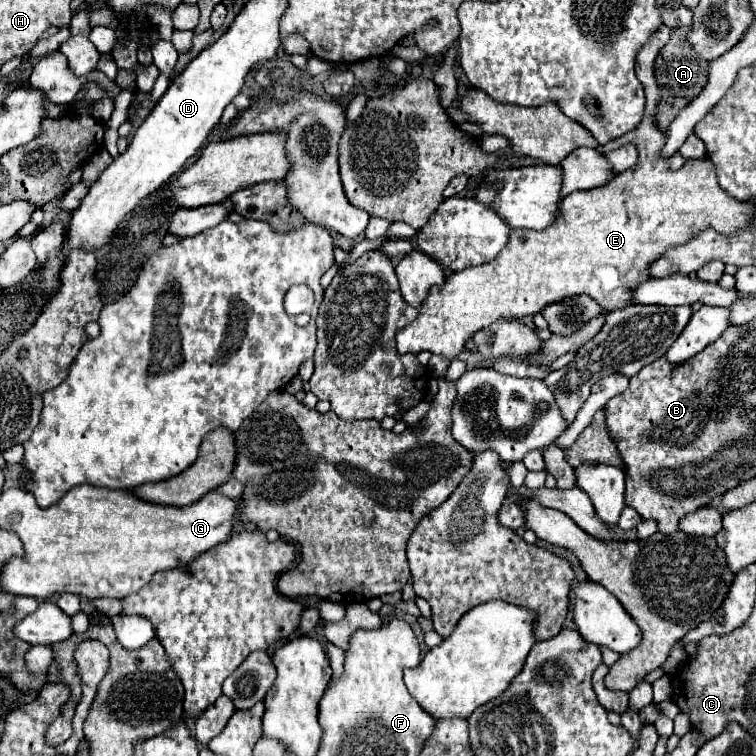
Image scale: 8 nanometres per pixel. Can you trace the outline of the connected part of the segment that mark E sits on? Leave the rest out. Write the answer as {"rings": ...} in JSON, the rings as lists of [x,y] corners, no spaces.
{"rings":[[[660,27],[658,31],[654,31],[650,35],[650,39],[644,43],[644,47],[636,55],[636,73],[638,73],[640,83],[646,89],[644,121],[634,131],[628,131],[624,137],[618,137],[618,139],[596,148],[597,151],[604,154],[616,150],[626,143],[636,143],[636,147],[640,149],[638,163],[632,169],[616,175],[612,181],[608,181],[602,187],[588,189],[588,191],[576,191],[576,193],[564,197],[560,201],[558,219],[550,227],[546,227],[542,231],[512,229],[506,247],[492,261],[446,275],[442,285],[434,285],[428,291],[428,297],[420,305],[418,317],[396,333],[396,351],[400,355],[406,355],[406,353],[418,355],[420,351],[430,351],[434,355],[454,359],[462,351],[464,343],[476,331],[488,327],[490,323],[498,321],[500,317],[520,319],[526,315],[536,315],[542,311],[542,307],[546,307],[554,301],[560,301],[564,297],[580,295],[580,293],[594,297],[606,313],[616,311],[620,307],[626,307],[632,289],[636,289],[636,285],[640,285],[648,279],[648,275],[646,275],[648,265],[652,261],[656,261],[656,257],[662,257],[662,253],[668,247],[682,245],[684,241],[696,237],[700,231],[704,231],[708,227],[714,227],[718,233],[730,235],[736,229],[746,227],[754,219],[754,213],[750,213],[748,203],[736,201],[720,189],[712,161],[694,159],[694,161],[688,161],[688,165],[684,165],[682,169],[670,171],[666,159],[658,157],[658,151],[664,145],[664,133],[660,129],[656,129],[656,125],[652,125],[656,101],[660,99],[658,85],[654,81],[654,59],[658,55],[658,49],[664,47],[668,39],[670,39],[670,29]]]}

